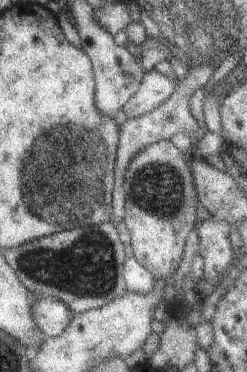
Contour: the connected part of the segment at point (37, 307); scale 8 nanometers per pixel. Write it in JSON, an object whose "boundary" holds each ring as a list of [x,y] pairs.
{"boundary":[[[32,295],[30,311],[38,331],[44,333],[44,339],[58,337],[68,325],[68,321],[74,317],[74,313],[62,301],[52,297],[38,297],[38,295]]]}

